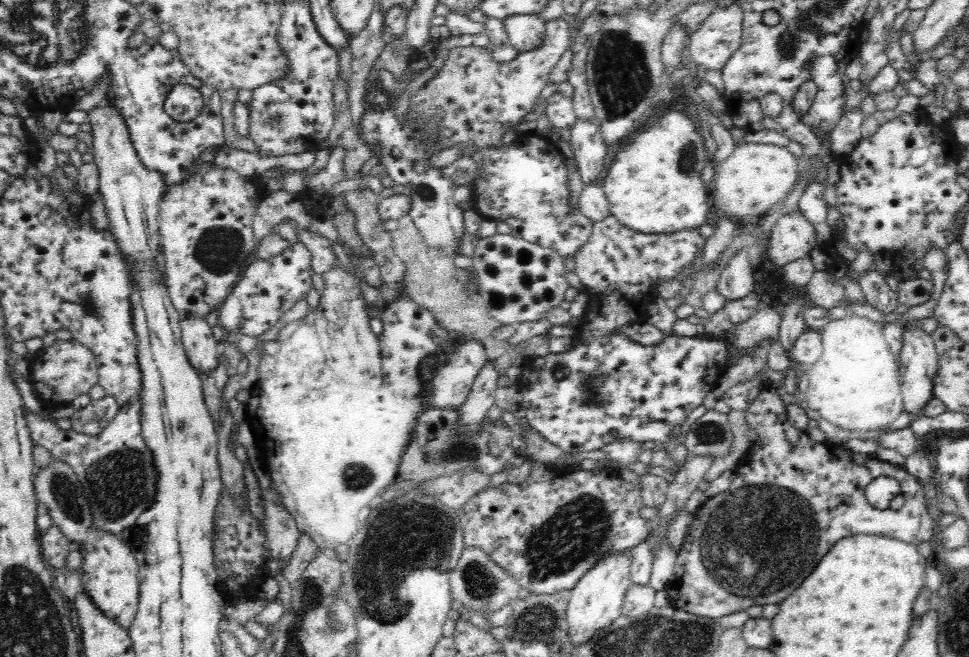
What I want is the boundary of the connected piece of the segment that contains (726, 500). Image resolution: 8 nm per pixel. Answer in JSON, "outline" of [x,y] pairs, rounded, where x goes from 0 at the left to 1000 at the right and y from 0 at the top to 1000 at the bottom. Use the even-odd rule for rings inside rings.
{"outline":[[[802,581],[793,594],[784,595],[784,600],[781,600],[781,607],[769,624],[769,638],[773,647],[774,668],[764,679],[762,689],[748,712],[749,723],[745,734],[731,743],[715,767],[714,795],[706,828],[699,843],[696,874],[688,886],[687,895],[684,900],[684,916],[693,919],[696,924],[710,930],[715,936],[732,939],[738,945],[751,944],[760,938],[772,936],[776,932],[794,932],[799,927],[801,919],[815,907],[815,901],[819,901],[834,874],[838,874],[838,868],[842,865],[842,855],[846,855],[846,851],[858,836],[858,831],[861,831],[868,819],[881,813],[901,813],[926,819],[939,828],[943,826],[955,837],[963,839],[978,814],[981,802],[979,790],[976,790],[964,776],[961,755],[953,744],[953,737],[945,726],[934,717],[931,709],[910,702],[897,689],[893,682],[878,674],[876,668],[864,668],[859,664],[842,667],[821,651],[814,642],[813,630],[815,626],[813,619],[809,619],[811,616],[809,607],[804,598],[801,598],[804,589],[805,583]],[[907,725],[924,728],[930,741],[930,753],[927,764],[920,772],[912,773],[912,776],[900,770],[893,755],[893,743]]]}

